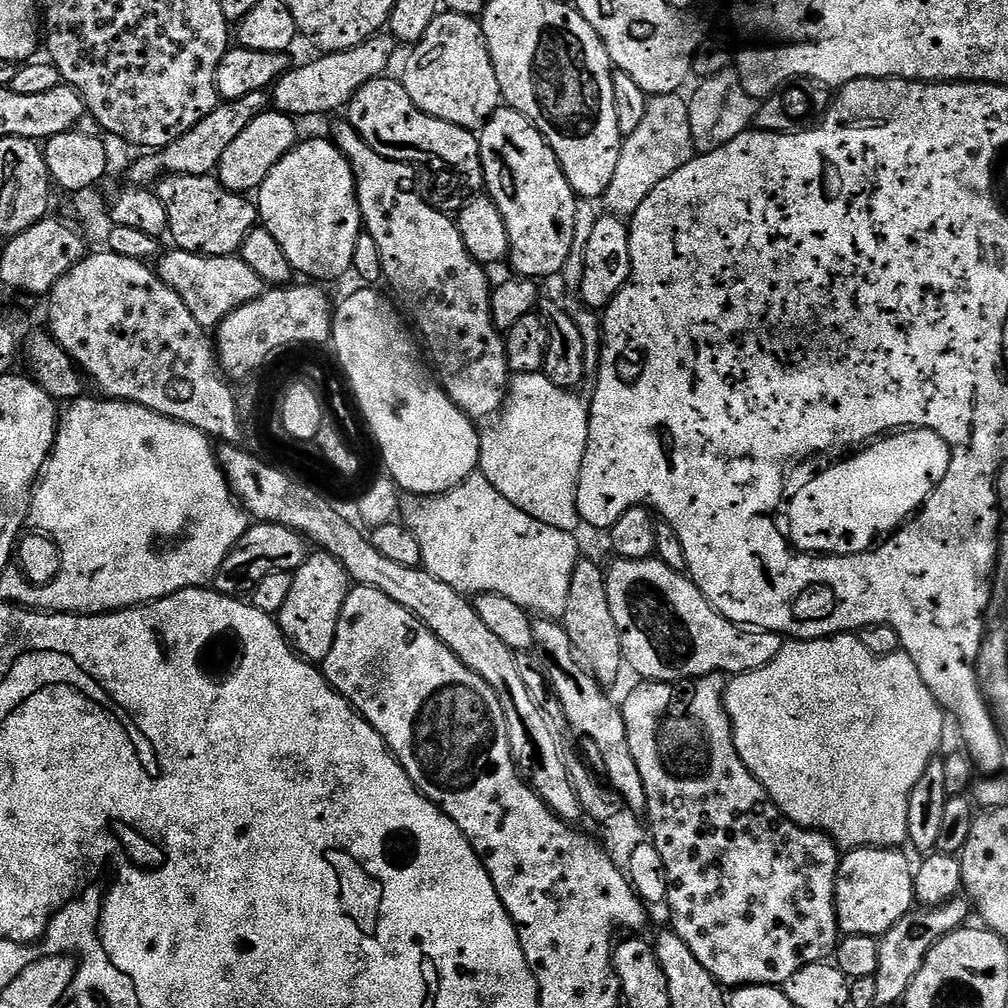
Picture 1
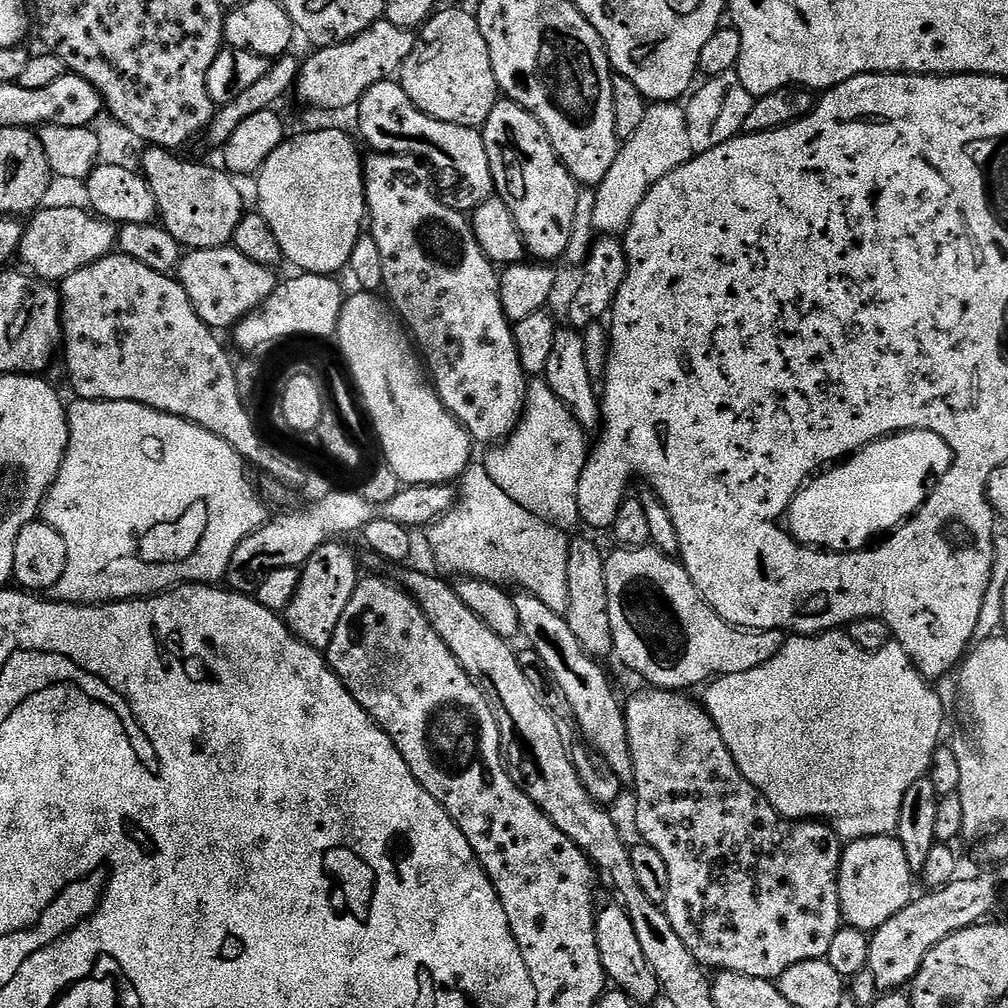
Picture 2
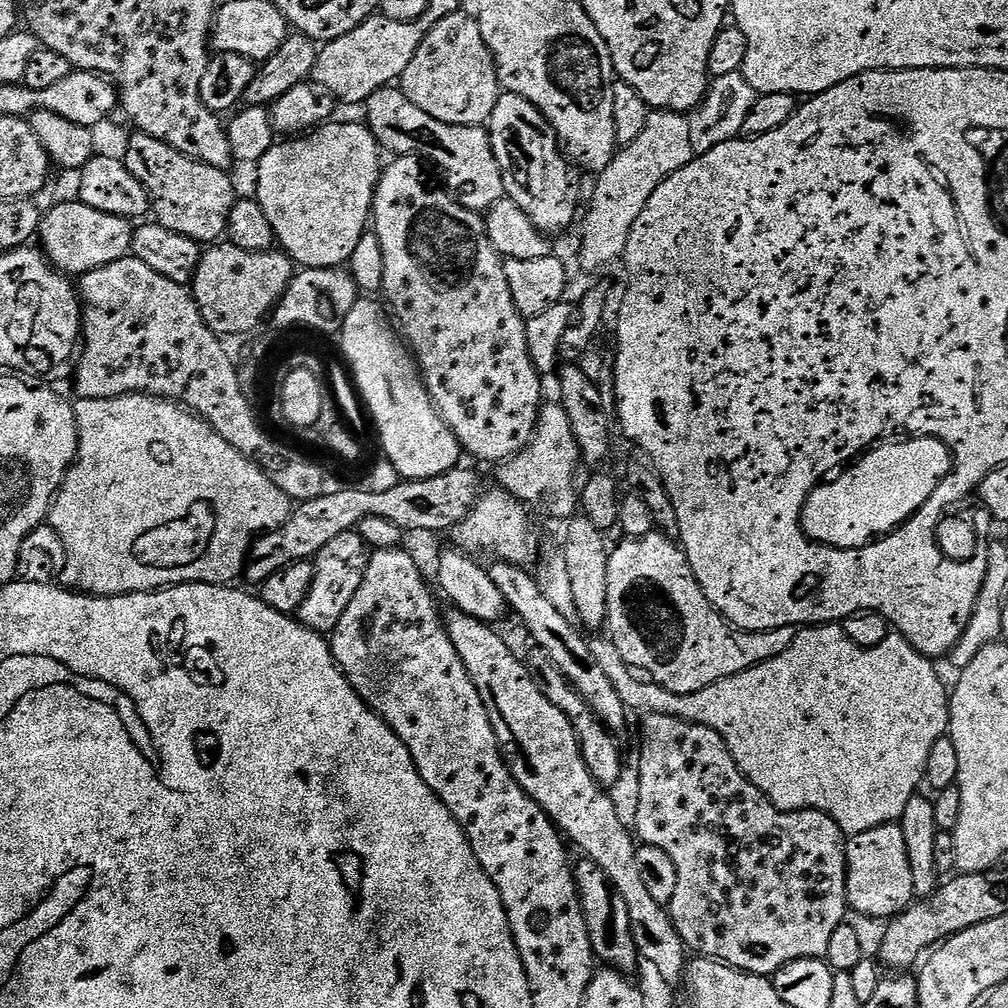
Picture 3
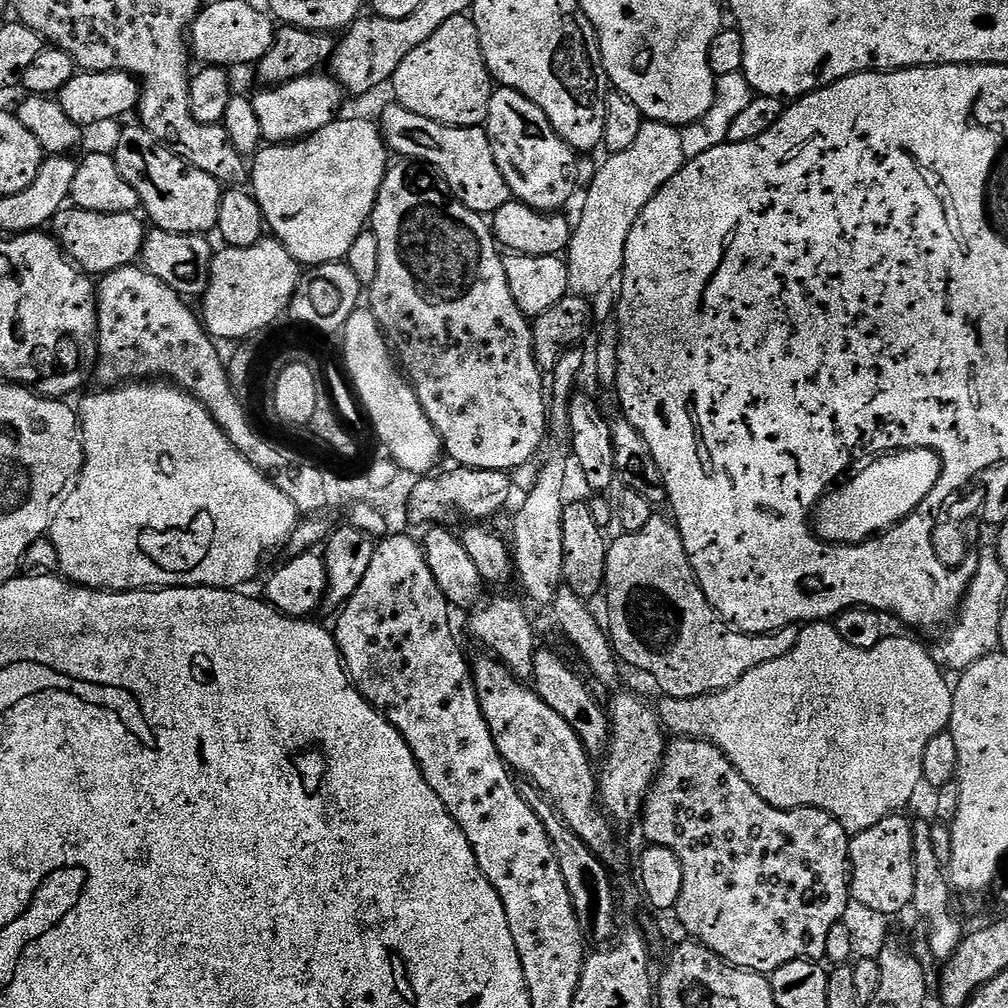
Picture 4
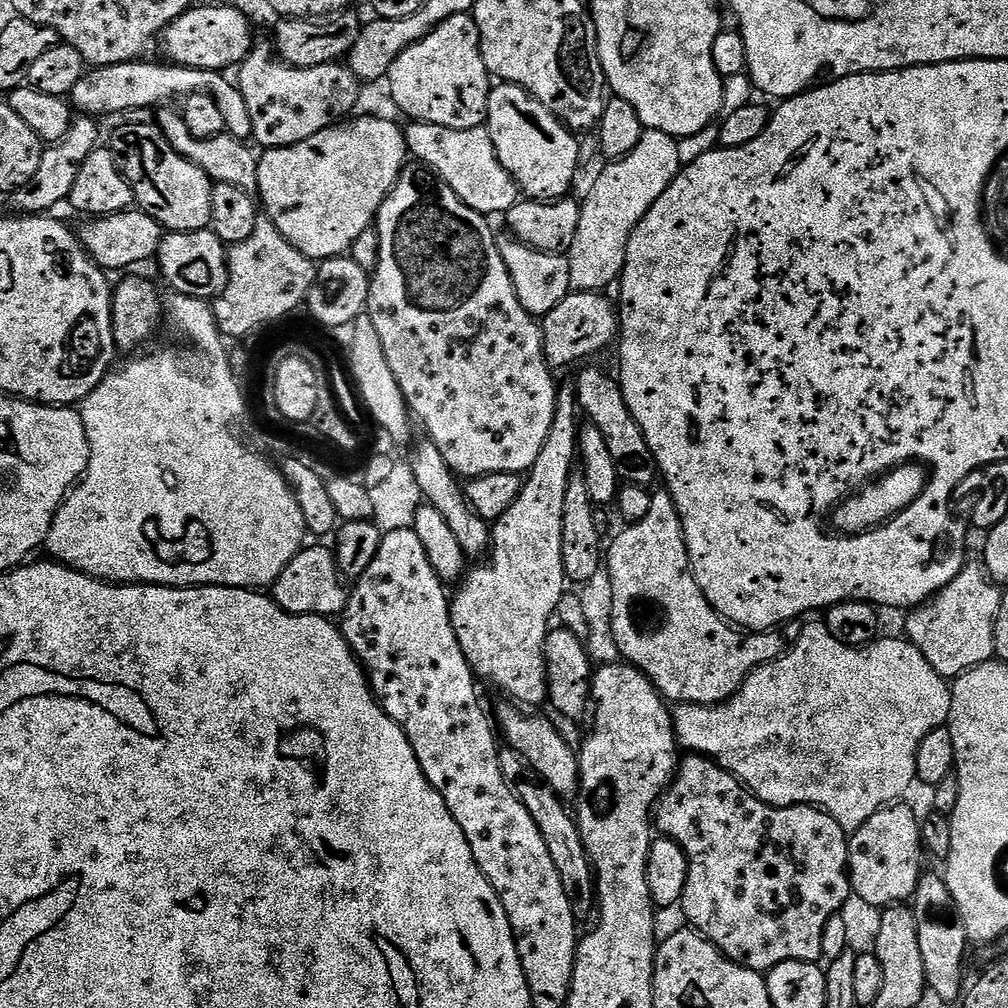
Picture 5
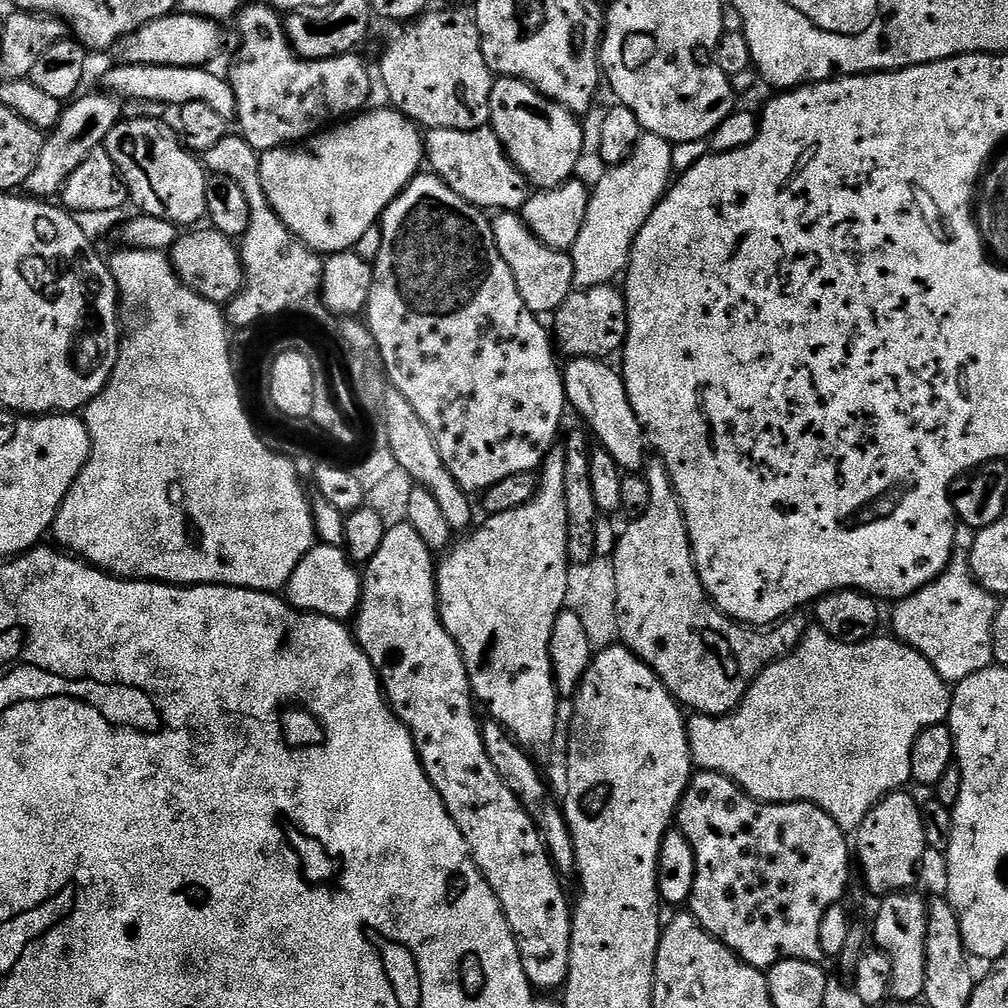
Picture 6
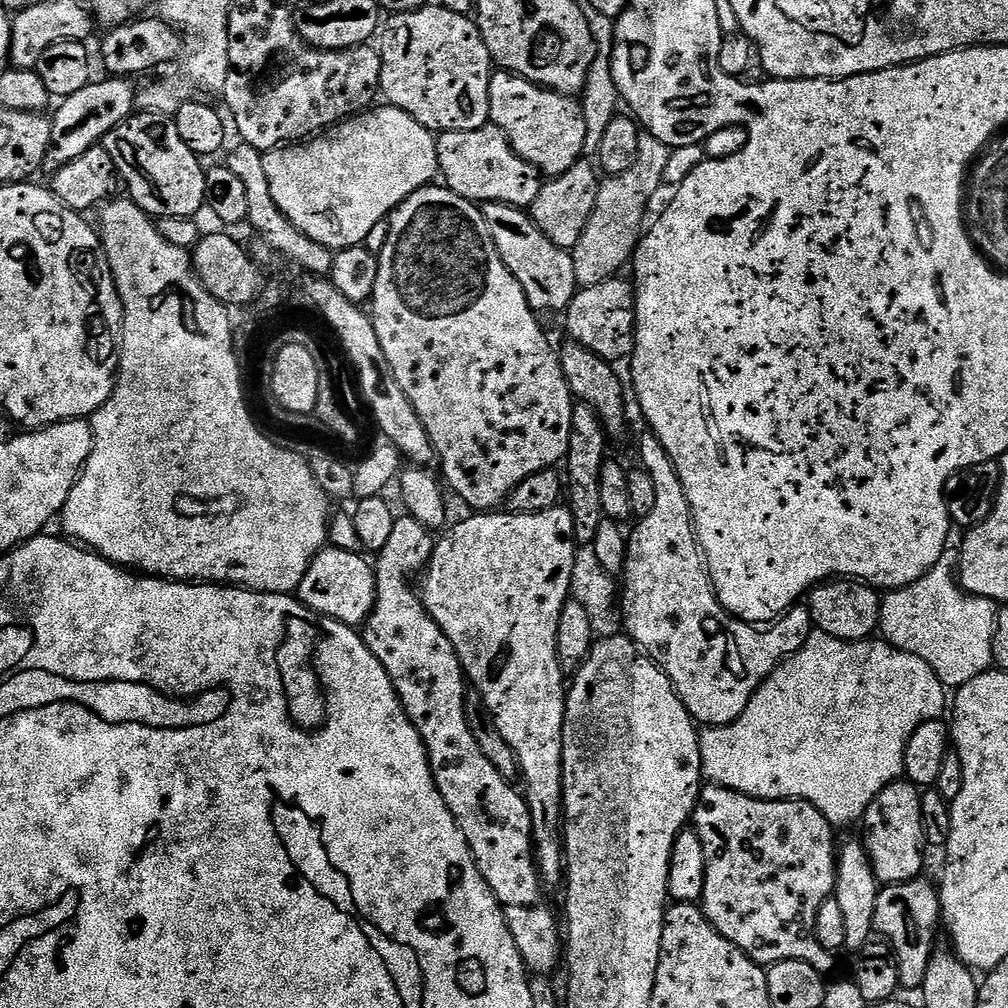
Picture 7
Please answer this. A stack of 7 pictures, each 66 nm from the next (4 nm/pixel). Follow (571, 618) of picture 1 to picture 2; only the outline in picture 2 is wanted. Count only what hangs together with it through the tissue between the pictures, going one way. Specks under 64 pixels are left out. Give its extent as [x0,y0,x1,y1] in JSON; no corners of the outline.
[566,539,613,658]

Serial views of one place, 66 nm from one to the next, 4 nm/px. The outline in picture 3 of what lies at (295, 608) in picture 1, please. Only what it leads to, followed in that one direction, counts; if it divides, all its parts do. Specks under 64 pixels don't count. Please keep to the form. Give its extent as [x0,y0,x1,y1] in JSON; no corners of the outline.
[298,530,369,634]

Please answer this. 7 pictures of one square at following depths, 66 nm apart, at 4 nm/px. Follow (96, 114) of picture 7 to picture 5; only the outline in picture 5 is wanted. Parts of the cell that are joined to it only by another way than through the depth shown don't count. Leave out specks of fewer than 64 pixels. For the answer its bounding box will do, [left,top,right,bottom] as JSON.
[11,114,101,216]

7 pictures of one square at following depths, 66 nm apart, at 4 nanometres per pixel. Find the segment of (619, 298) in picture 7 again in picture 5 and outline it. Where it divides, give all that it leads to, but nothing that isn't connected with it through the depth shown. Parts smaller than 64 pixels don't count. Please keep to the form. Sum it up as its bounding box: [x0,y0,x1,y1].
[542,291,620,365]

